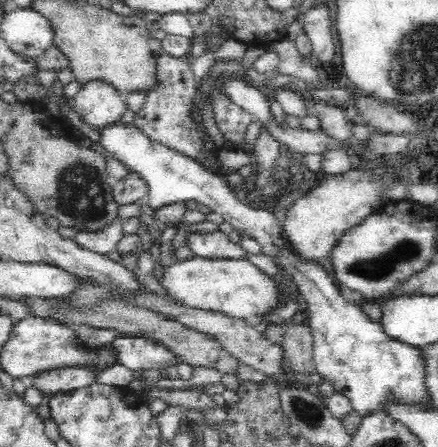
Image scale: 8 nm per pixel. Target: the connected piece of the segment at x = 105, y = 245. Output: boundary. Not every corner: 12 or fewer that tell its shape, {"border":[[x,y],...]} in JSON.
{"border":[[117,218],[103,231],[79,231],[73,242],[107,255],[125,235]]}

